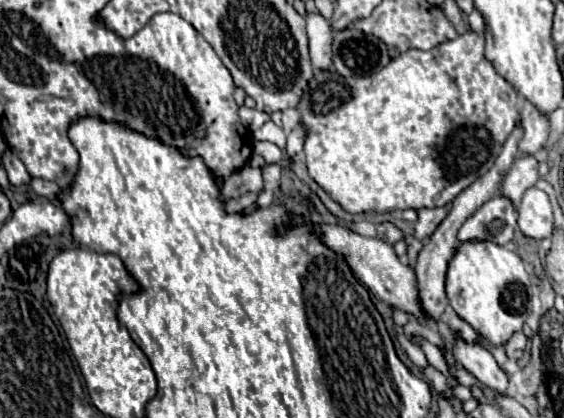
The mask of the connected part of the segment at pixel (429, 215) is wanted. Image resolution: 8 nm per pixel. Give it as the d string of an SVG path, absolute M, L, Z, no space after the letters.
M435 207L435 209L419 209L415 221L415 237L419 241L427 241L429 235L437 229L437 225L445 219L447 207Z

